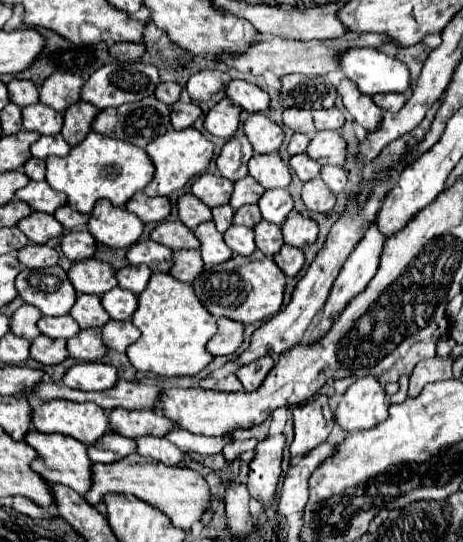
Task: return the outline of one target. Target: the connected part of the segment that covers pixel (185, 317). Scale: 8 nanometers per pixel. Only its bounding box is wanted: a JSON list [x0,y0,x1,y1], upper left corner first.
[127,272,217,376]

